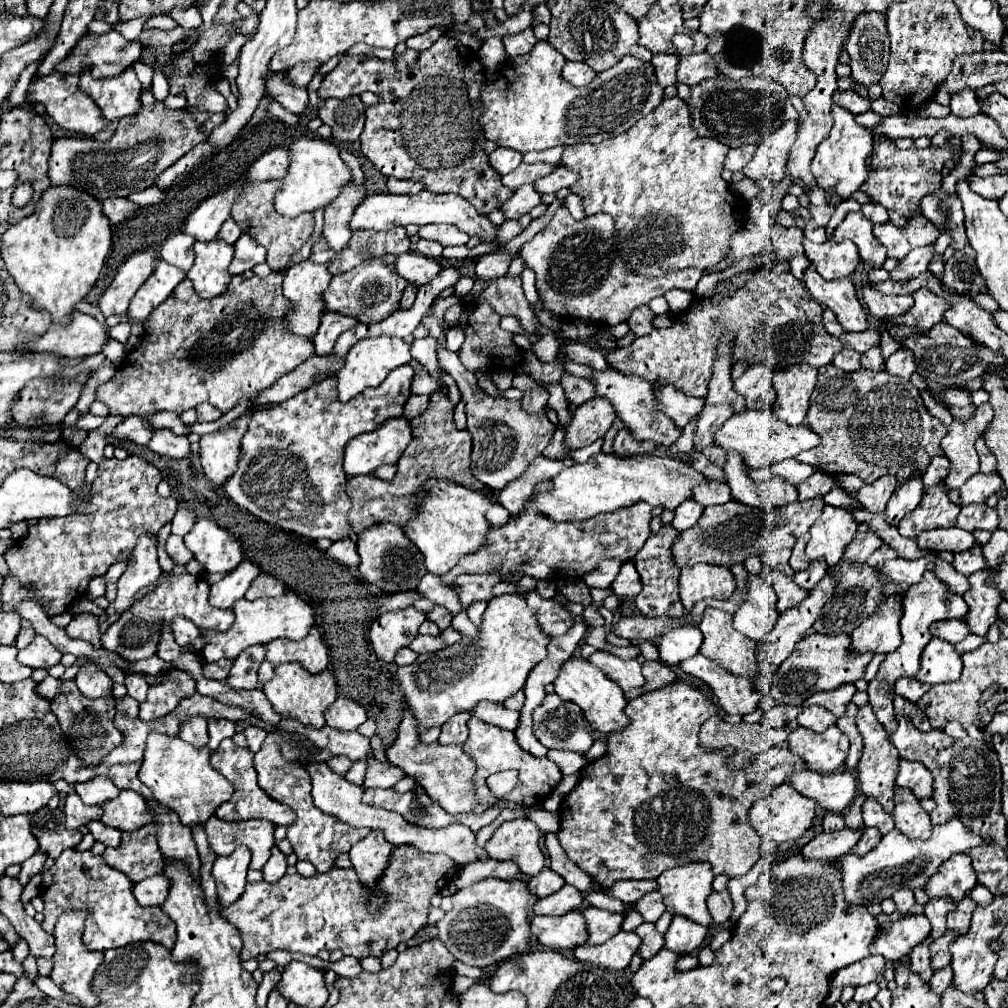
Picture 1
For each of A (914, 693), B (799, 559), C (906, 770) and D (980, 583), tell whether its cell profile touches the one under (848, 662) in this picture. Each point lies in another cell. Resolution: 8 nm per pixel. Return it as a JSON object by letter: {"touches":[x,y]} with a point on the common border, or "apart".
{"A":"apart","B":"apart","C":"apart","D":"apart"}

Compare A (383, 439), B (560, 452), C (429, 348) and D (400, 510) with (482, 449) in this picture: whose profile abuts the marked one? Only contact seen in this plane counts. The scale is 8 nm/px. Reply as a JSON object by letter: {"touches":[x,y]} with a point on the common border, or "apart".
{"A":"apart","B":{"touches":[549,440]},"C":{"touches":[443,369]},"D":{"touches":[470,460]}}

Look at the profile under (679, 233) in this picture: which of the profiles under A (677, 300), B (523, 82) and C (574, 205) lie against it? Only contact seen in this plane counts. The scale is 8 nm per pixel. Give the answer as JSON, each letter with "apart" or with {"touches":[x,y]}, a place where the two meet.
{"A":"apart","B":{"touches":[617,134]},"C":{"touches":[582,202]}}

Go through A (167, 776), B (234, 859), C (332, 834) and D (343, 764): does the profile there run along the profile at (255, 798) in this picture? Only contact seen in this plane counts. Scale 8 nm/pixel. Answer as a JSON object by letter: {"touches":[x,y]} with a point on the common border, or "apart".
{"A":{"touches":[224,778]},"B":"apart","C":{"touches":[268,794]},"D":"apart"}

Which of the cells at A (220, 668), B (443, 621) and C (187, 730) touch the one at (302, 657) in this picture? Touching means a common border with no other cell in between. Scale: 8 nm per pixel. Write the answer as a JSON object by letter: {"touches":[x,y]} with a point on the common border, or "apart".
{"A":"apart","B":"apart","C":"apart"}

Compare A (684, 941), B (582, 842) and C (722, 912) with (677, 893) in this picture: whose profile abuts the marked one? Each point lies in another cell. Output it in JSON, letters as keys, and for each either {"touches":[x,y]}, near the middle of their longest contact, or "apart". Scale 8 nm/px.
{"A":{"touches":[691,920]},"B":{"touches":[687,864]},"C":{"touches":[707,907]}}

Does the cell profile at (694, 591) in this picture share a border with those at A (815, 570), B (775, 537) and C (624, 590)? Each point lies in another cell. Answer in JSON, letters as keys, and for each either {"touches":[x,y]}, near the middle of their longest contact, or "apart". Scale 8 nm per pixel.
{"A":"apart","B":{"touches":[706,563]},"C":"apart"}

